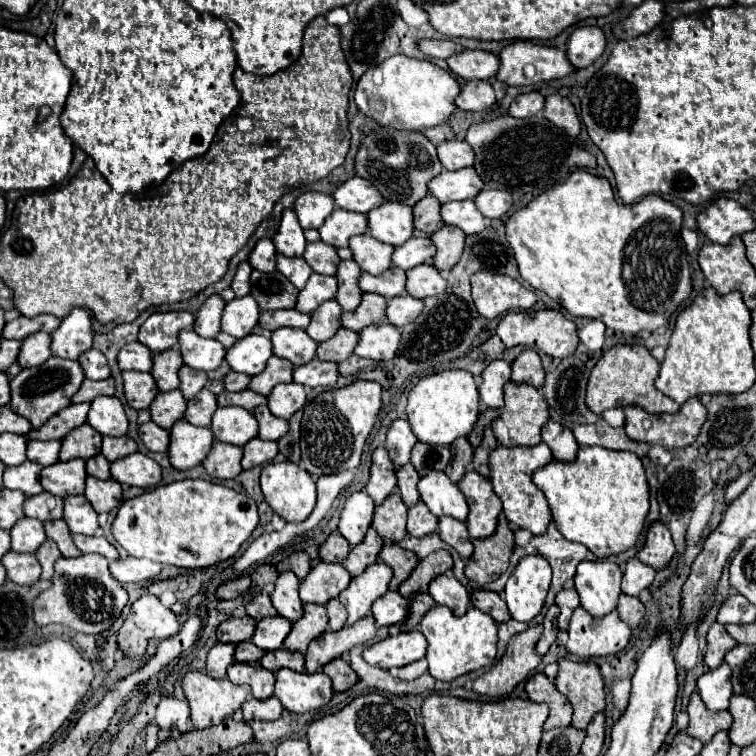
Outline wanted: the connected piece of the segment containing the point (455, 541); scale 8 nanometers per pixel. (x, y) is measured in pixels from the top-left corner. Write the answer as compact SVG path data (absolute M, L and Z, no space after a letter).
M449 516L439 518L439 536L441 536L447 544L451 544L451 546L459 552L459 556L461 556L463 560L469 560L469 558L471 558L471 554L473 554L475 548L473 548L471 536L469 536L469 532L467 532L467 526L465 526L463 522L453 520L453 518L449 518Z

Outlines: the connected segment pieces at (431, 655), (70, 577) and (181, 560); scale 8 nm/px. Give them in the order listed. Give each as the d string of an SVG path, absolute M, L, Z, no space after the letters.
M435 606L425 614L419 630L429 642L425 658L429 662L429 674L435 680L455 680L493 664L497 658L497 622L479 608L471 606L465 616L455 616L447 606Z
M83 554L79 558L61 558L55 564L53 586L37 596L33 618L37 626L63 624L83 634L99 634L119 618L127 604L125 588L111 576L109 560L101 554Z
M195 478L195 480L181 480L157 486L153 490L143 492L141 496L125 500L113 522L113 536L133 558L149 558L159 564L173 564L187 570L201 570L233 558L239 552L239 548L247 542L247 538L253 534L257 524L259 524L259 512L253 498L223 484Z

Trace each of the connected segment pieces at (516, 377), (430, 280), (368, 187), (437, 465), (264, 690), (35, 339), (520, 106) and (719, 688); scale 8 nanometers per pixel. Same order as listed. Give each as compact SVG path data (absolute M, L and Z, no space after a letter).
M525 350L511 366L511 380L515 384L531 384L535 388L541 388L545 384L545 368L541 364L541 356L535 350Z
M421 264L413 270L407 270L407 292L413 298L429 298L447 290L447 280L441 276L433 264Z
M359 176L343 182L333 192L333 200L339 208L351 210L351 212L361 212L361 214L367 214L385 202L381 192L373 184Z
M417 442L411 452L411 464L417 468L421 476L429 474L431 470L445 470L451 462L451 450L449 448L433 448L429 444Z
M235 662L229 666L227 678L233 684L249 684L253 690L253 696L257 700L265 700L273 694L273 686L275 686L275 674L261 668L261 664L241 664Z
M35 332L33 336L23 340L21 356L19 356L17 364L23 366L23 368L33 368L33 366L41 366L51 356L53 356L53 352L51 352L51 336L45 334L45 332Z
M527 92L513 100L509 114L513 118L531 118L545 108L545 98L539 92Z
M721 664L717 670L707 670L697 680L697 692L711 712L721 712L729 708L729 700L733 696L729 676L731 668L727 664Z

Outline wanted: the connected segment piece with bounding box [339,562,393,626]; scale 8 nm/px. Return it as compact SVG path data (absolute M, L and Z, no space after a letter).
M375 562L361 576L353 578L349 588L341 592L339 600L347 608L349 618L347 626L353 626L361 618L371 614L371 606L377 598L381 598L389 590L389 582L393 578L393 570L381 562Z

